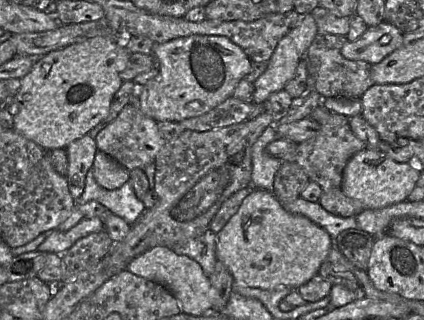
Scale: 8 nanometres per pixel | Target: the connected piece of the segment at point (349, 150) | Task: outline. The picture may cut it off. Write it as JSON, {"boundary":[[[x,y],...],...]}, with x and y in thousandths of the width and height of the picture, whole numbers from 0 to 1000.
{"boundary":[[[757,325],[731,363],[752,384],[755,406],[741,431],[698,453],[691,506],[717,531],[731,566],[757,581],[759,609],[750,631],[769,659],[811,681],[840,678],[861,650],[847,628],[828,622],[809,603],[809,534],[837,481],[863,466],[863,450],[835,422],[825,400],[823,369],[814,359],[778,347]]]}

